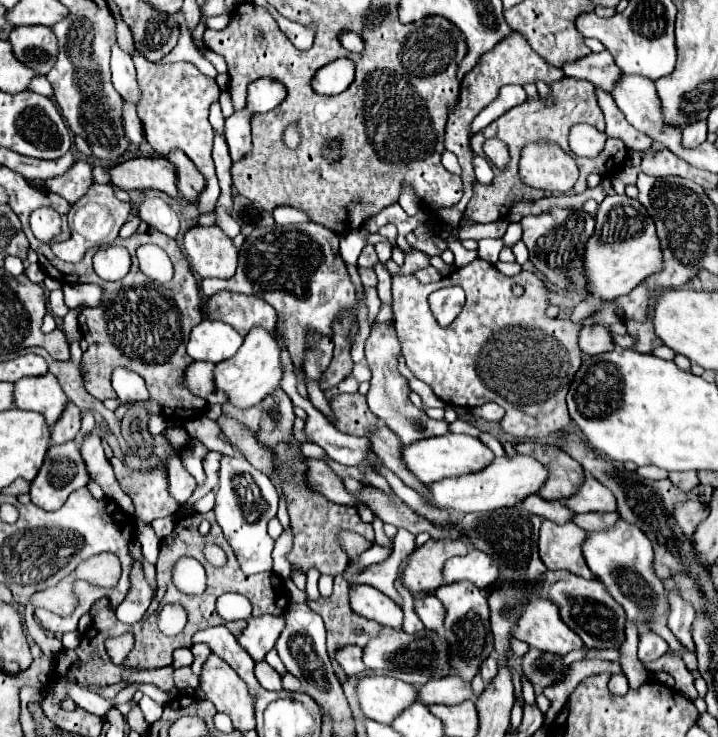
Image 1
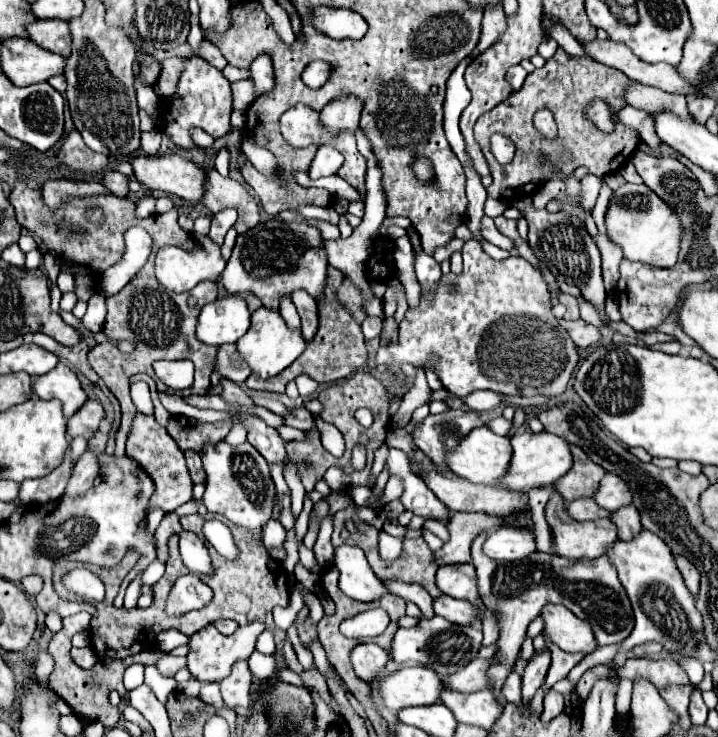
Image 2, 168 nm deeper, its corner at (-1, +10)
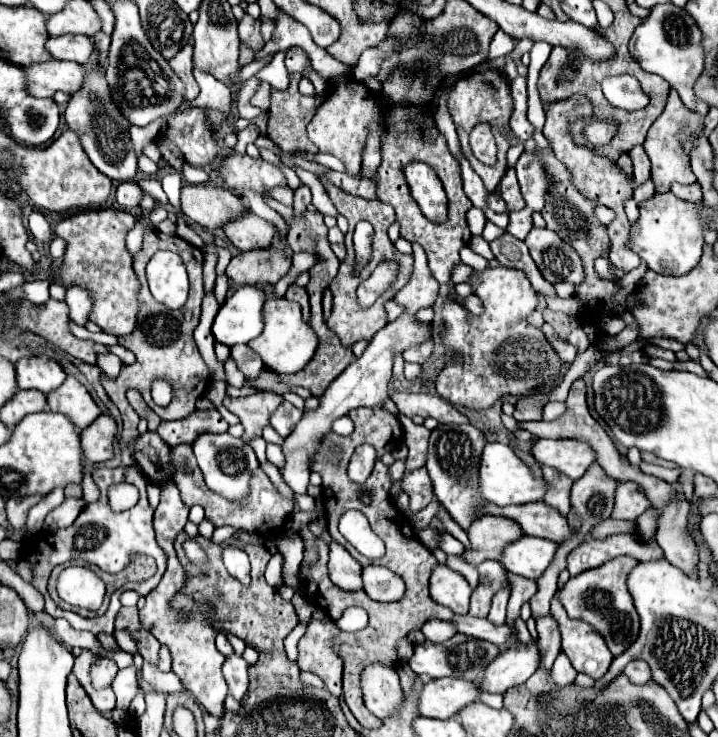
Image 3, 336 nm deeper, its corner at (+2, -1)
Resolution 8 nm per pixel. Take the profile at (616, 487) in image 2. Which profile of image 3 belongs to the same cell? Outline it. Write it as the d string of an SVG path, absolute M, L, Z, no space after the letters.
M633 481L619 483L617 495L615 495L615 509L611 517L613 519L637 519L649 505L651 505L649 499L641 491L641 487L637 487L637 483Z

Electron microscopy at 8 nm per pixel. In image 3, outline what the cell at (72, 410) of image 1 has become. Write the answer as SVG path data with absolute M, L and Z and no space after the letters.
M101 415L99 419L95 419L87 429L81 431L81 445L83 445L85 457L91 463L113 459L115 435L117 435L117 423L113 417Z

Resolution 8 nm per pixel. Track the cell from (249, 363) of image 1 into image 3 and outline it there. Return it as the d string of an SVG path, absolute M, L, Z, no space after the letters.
M271 297L265 303L265 329L257 339L249 343L249 347L261 355L265 367L287 375L301 371L311 361L317 349L317 335L311 325L303 321L299 303L293 303L285 297Z

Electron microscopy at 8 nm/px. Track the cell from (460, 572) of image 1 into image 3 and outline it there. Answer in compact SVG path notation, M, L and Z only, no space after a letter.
M521 537L511 543L501 559L501 565L517 575L527 579L539 579L545 569L551 565L559 543L539 537Z

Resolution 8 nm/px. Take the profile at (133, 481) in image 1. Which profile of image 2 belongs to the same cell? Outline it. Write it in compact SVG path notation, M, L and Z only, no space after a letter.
M138 414L134 418L132 430L130 430L128 442L126 442L126 456L136 460L146 470L146 474L152 478L152 482L156 486L156 490L154 490L154 494L148 502L146 512L160 508L168 514L168 512L174 512L178 506L192 500L192 480L190 480L188 468L186 468L186 462L184 462L184 454L178 450L176 442L170 438L166 428L162 428L154 420L154 416Z

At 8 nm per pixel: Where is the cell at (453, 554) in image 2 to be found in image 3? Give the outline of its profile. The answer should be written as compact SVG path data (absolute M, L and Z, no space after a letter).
M485 515L469 527L467 535L471 541L471 551L465 553L465 559L471 565L479 565L485 559L501 559L501 551L525 533L521 533L521 527L517 527L511 519Z

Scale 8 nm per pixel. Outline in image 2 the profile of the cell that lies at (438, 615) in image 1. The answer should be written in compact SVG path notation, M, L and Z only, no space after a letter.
M442 594L440 598L434 600L434 612L446 620L450 620L452 624L470 624L472 618L480 616L480 608L474 608L470 602L466 600L456 600L450 598L446 594Z

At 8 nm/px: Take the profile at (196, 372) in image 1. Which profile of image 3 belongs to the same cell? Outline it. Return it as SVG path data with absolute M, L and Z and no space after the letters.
M237 345L231 347L231 355L237 361L239 369L245 373L245 377L257 377L259 371L263 369L261 359L257 359L257 355L253 355L253 351L249 351L249 345Z

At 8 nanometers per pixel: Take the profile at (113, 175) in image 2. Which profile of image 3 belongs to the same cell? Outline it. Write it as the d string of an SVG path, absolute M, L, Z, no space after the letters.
M125 181L117 187L117 203L123 209L133 209L139 207L143 199L143 189L135 181Z

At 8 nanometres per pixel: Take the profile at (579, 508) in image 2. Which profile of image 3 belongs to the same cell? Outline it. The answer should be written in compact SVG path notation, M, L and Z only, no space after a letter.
M605 519L601 523L597 523L591 531L593 537L599 537L599 539L605 539L609 535L615 535L615 533L635 533L637 531L637 523L635 521L615 521L615 519Z

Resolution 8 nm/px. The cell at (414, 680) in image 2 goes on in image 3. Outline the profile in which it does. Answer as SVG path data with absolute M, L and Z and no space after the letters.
M431 679L419 695L419 711L423 717L451 719L469 703L479 699L481 687L477 681L465 679Z

